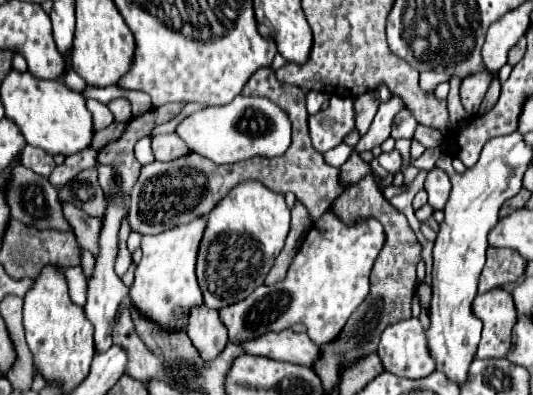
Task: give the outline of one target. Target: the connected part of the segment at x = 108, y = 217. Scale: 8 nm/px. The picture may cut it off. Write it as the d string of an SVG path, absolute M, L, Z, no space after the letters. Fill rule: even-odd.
M115 172L115 176L113 176L111 192L105 196L105 204L107 204L107 208L105 208L105 214L101 218L103 226L101 226L101 234L99 234L99 254L95 256L95 268L93 268L93 274L91 274L89 284L87 284L87 302L85 302L85 316L95 326L95 348L97 348L97 352L105 352L107 348L111 348L111 344L113 344L111 342L111 330L113 330L115 312L117 312L119 304L127 298L127 286L113 272L115 258L117 258L119 228L121 228L121 222L127 214L127 204L123 202L123 188L121 188L119 172Z

